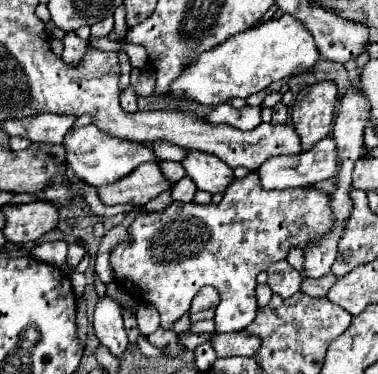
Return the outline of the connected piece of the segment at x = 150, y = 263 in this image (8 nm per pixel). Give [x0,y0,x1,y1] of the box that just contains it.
[110,172,334,334]

